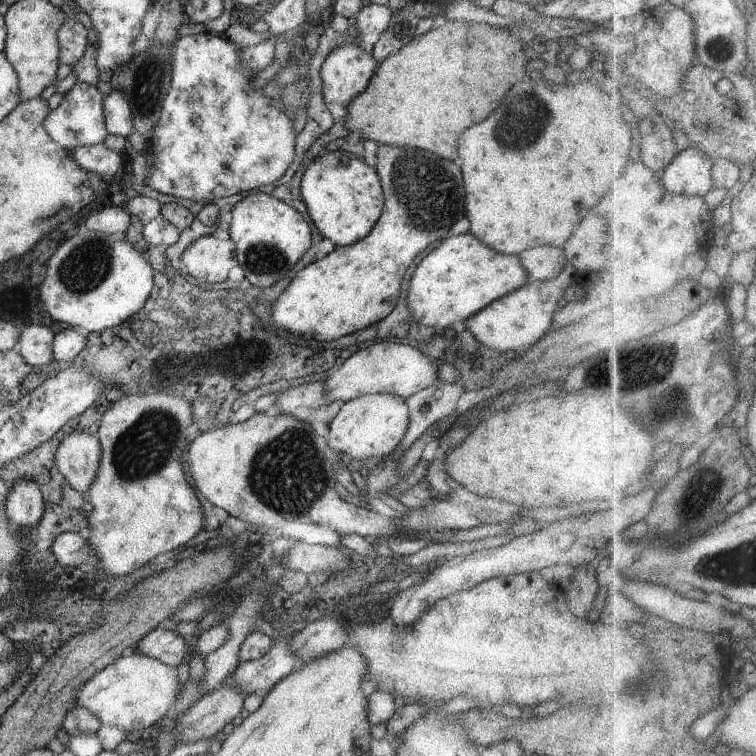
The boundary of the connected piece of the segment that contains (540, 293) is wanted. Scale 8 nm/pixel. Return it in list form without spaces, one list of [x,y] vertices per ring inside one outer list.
[[[567,262],[560,274],[547,281],[530,281],[522,288],[492,301],[488,306],[470,315],[465,320],[466,328],[474,335],[478,344],[487,349],[508,353],[519,353],[526,350],[545,335],[552,324],[555,312],[558,310],[558,300],[564,296],[566,288],[572,284],[575,268]]]

